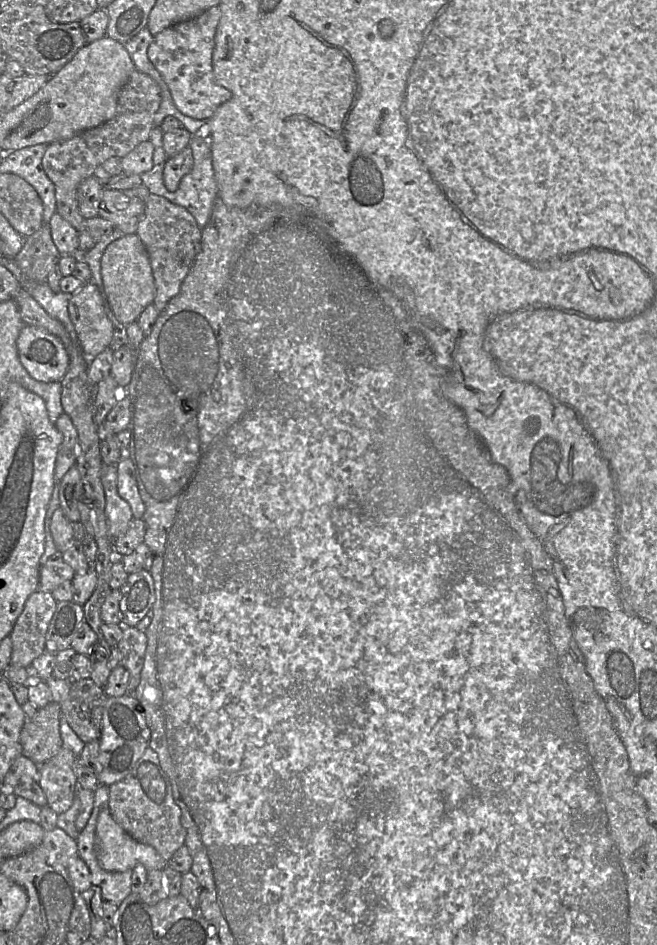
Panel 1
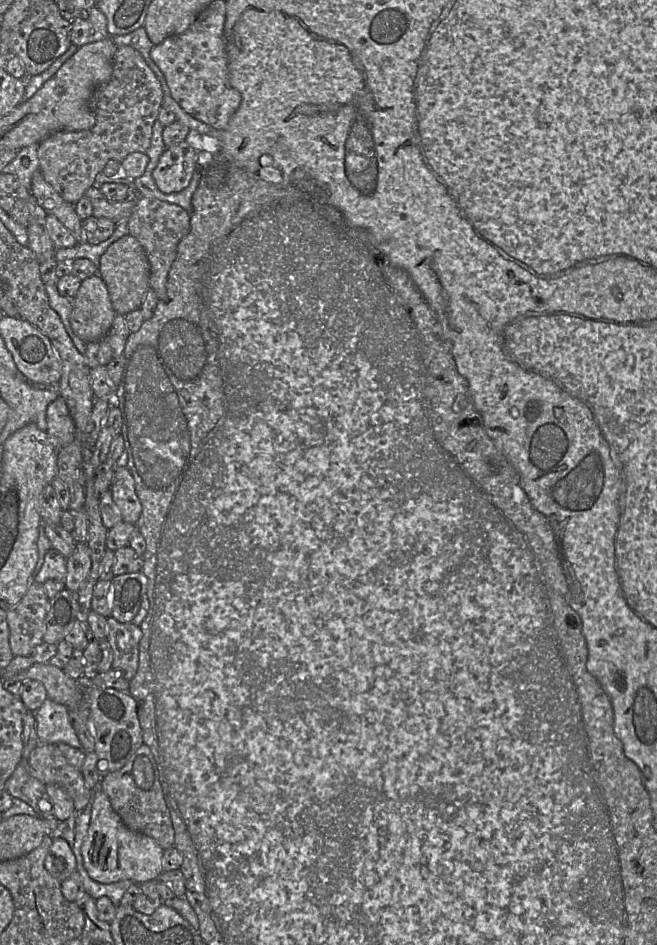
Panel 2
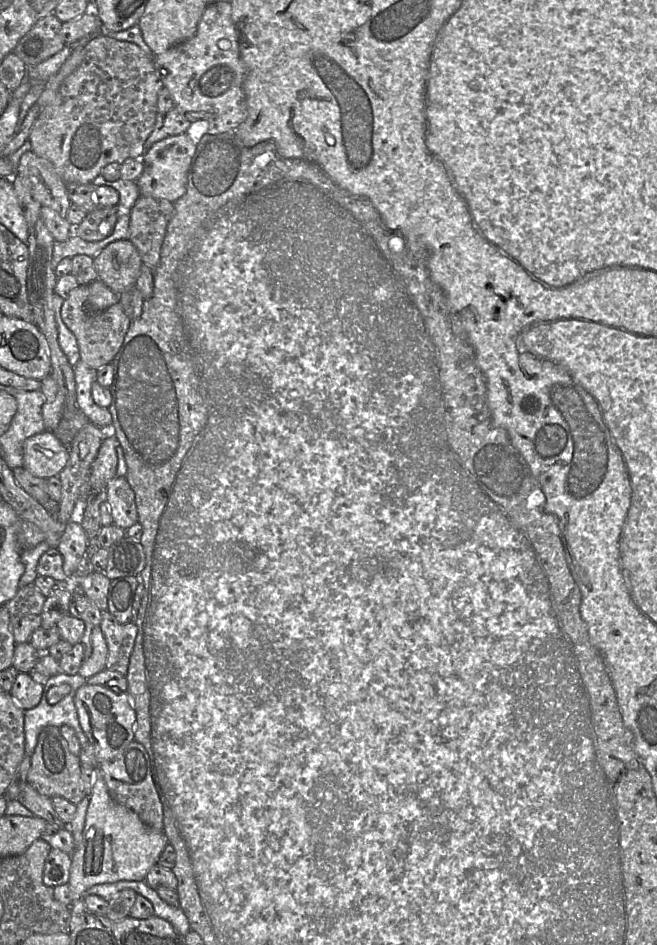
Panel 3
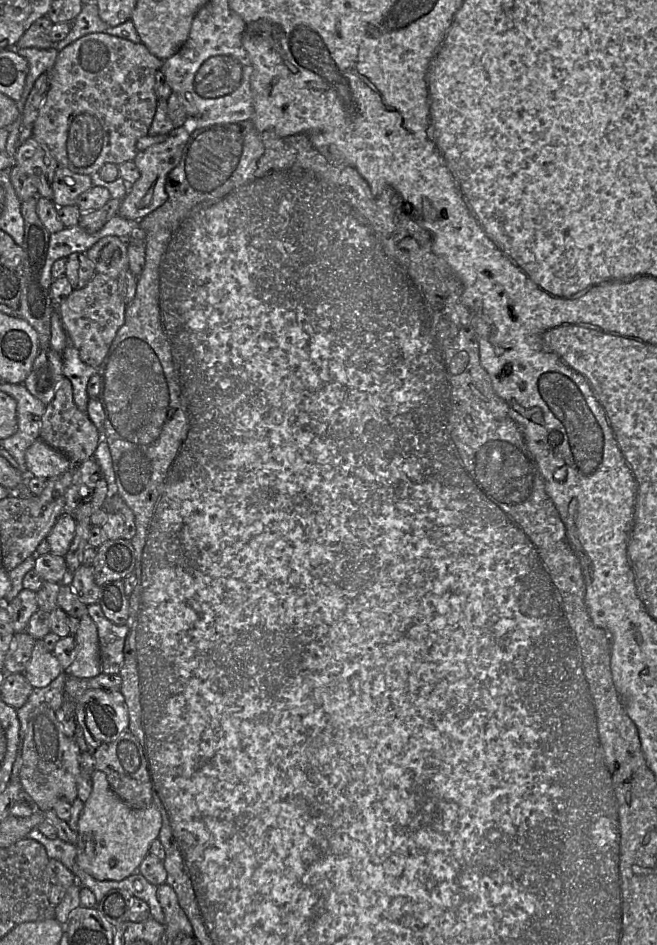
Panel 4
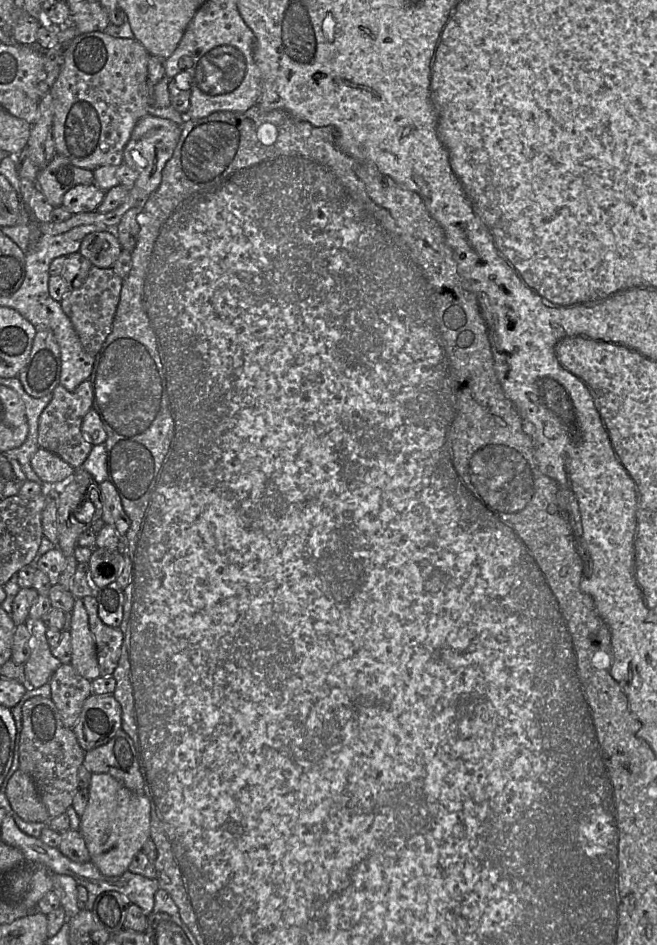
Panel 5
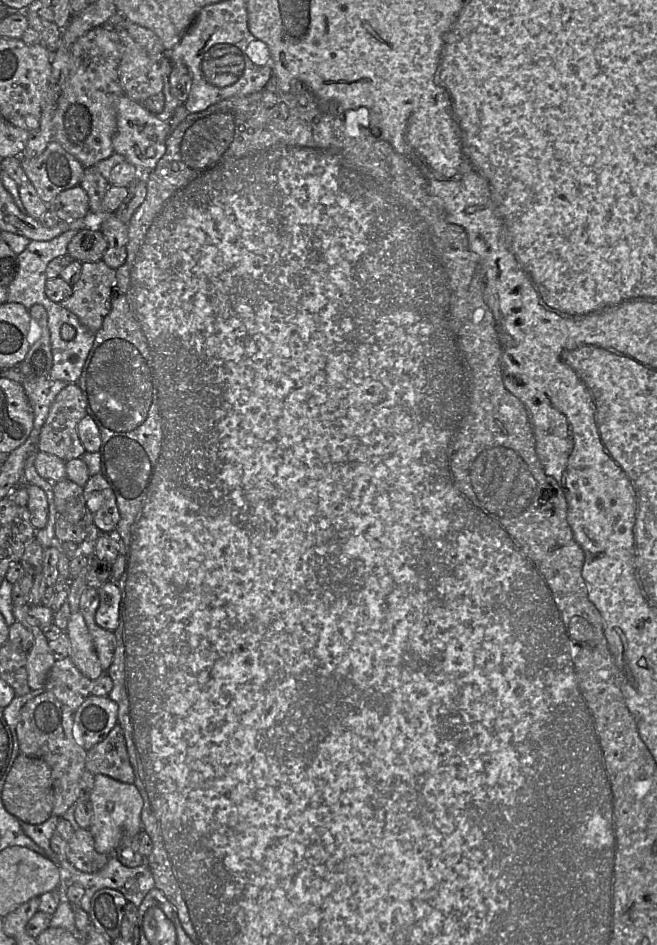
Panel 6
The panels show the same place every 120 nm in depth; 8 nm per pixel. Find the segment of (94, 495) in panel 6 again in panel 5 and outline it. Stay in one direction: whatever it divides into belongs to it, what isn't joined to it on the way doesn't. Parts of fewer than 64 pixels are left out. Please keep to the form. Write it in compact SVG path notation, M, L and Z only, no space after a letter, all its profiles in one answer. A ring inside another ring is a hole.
M109 480L98 484L98 486L102 502L101 518L106 524L113 525L121 538L124 538L130 527L130 519L124 511L121 498Z

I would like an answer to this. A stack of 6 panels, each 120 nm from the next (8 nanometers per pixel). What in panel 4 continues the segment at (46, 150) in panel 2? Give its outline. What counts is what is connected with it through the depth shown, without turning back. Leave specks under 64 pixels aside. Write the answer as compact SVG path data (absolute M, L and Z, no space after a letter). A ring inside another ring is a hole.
M106 33L81 37L58 53L32 136L48 147L59 165L78 174L91 176L106 163L120 165L133 161L137 155L136 143L148 135L156 113L155 76L162 65L163 60L154 56L143 43L133 43Z

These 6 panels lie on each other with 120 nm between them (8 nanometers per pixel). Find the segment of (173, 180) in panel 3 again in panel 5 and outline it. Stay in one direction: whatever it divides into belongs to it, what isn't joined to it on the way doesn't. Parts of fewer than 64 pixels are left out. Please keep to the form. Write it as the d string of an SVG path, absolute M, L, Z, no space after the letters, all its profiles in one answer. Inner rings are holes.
M148 114L141 118L134 127L131 138L124 148L124 163L138 173L138 179L129 188L126 200L115 210L107 213L97 211L73 214L68 220L63 222L40 223L40 230L43 235L63 234L74 227L80 225L105 225L117 227L124 214L131 208L145 205L148 197L157 190L162 179L162 170L167 161L172 157L174 149L181 136L181 127L172 120L156 117Z

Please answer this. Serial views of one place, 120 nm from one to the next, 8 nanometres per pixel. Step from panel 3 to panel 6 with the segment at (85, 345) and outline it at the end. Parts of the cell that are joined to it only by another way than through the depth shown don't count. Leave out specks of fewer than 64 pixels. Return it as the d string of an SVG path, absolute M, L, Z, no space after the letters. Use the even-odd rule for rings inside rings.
M102 260L82 263L80 279L72 286L72 294L59 304L74 313L92 333L102 326L111 309L116 270Z

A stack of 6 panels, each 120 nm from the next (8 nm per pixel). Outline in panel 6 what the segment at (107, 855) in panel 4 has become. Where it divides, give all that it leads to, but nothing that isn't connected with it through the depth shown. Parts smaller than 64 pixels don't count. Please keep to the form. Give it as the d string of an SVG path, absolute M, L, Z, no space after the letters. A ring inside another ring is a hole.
M97 774L94 776L89 800L92 805L89 831L93 835L95 849L99 853L112 856L123 836L137 836L143 830L141 821L143 799L134 783L123 783Z

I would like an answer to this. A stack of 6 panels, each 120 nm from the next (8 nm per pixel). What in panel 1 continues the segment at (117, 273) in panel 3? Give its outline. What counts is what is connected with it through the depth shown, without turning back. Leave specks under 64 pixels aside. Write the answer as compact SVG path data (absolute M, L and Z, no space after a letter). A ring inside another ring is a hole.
M127 234L113 241L101 259L104 292L112 312L124 326L138 321L140 314L153 304L156 287L152 267L145 245L137 234Z

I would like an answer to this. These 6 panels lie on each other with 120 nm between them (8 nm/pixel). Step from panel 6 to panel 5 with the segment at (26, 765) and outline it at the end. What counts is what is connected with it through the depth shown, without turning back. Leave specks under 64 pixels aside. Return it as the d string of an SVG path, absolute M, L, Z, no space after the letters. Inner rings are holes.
M20 769L9 779L6 796L13 812L24 821L48 823L51 819L32 779Z

